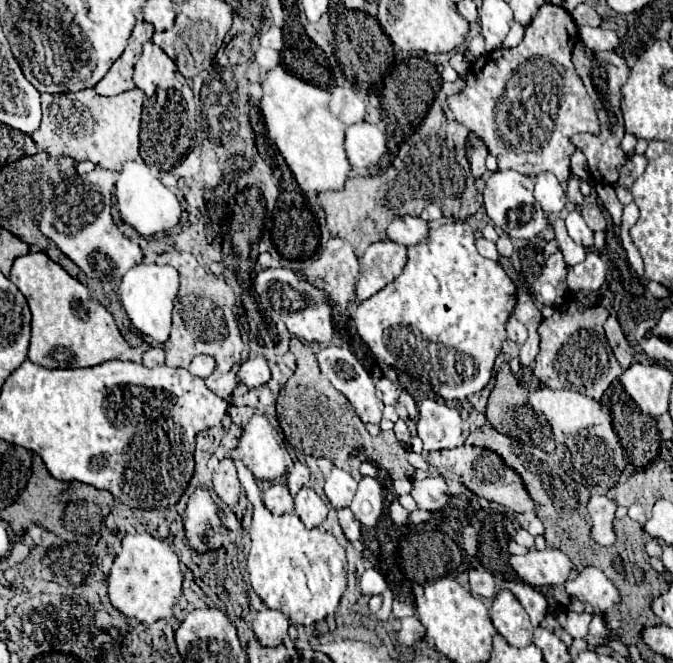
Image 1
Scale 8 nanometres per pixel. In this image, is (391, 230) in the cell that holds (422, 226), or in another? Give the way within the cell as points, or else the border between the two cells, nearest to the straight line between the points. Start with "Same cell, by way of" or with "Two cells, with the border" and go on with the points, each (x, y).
Same cell, by way of (406, 234)

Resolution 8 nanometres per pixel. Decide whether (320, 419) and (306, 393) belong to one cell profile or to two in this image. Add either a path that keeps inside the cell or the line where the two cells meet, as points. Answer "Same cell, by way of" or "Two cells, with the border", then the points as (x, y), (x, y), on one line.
Same cell, by way of (310, 407)

